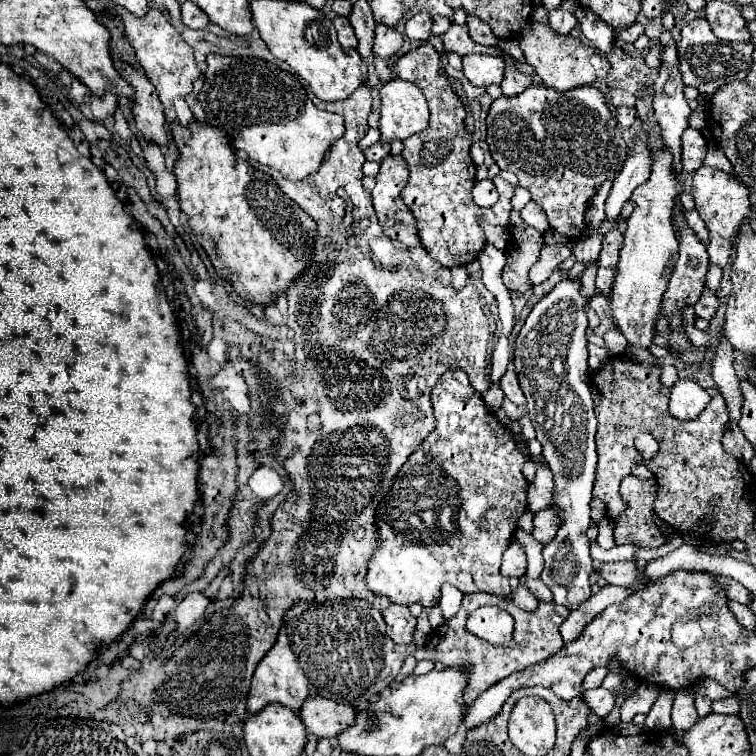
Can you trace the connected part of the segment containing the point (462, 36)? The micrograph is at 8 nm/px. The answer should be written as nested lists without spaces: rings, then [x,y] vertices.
[[[452,25],[452,27],[448,29],[448,35],[444,33],[442,39],[444,39],[446,51],[448,51],[448,53],[458,53],[460,57],[470,55],[470,53],[486,53],[486,47],[482,47],[482,45],[478,45],[478,43],[474,43],[474,41],[470,39],[467,25],[464,25],[464,27]]]

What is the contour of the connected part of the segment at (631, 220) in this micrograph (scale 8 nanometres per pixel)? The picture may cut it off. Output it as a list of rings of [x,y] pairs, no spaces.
[[[664,149],[652,153],[650,179],[632,195],[636,209],[628,217],[628,229],[624,231],[624,245],[620,249],[618,273],[612,283],[610,303],[606,317],[626,337],[630,345],[648,349],[656,337],[656,319],[660,317],[660,305],[668,289],[670,271],[676,259],[678,241],[672,231],[672,207],[674,197],[682,193],[680,179],[672,173],[672,155]]]

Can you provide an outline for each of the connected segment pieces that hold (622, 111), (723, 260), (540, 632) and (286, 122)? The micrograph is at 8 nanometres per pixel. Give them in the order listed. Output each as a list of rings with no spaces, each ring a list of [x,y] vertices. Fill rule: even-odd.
[[[616,107],[614,117],[622,129],[630,129],[632,123],[636,121],[636,109],[634,107]]]
[[[700,167],[694,173],[692,181],[692,195],[696,201],[696,211],[700,213],[702,221],[710,229],[710,243],[708,243],[708,255],[710,255],[710,265],[726,267],[730,261],[730,251],[732,251],[732,241],[738,235],[738,227],[752,215],[752,203],[750,203],[750,191],[740,185],[734,177],[720,169],[712,167]]]
[[[470,593],[464,595],[462,599],[462,607],[460,611],[454,615],[452,621],[446,621],[442,627],[436,629],[436,633],[430,635],[426,645],[450,645],[450,667],[452,665],[472,665],[470,669],[470,677],[468,677],[468,685],[464,690],[464,701],[466,705],[472,704],[476,698],[482,694],[488,687],[492,687],[494,683],[498,683],[500,679],[508,677],[510,673],[516,673],[532,663],[538,663],[546,657],[550,657],[552,653],[556,653],[564,643],[562,637],[558,633],[558,627],[566,621],[568,617],[568,609],[564,609],[564,605],[556,605],[554,601],[538,603],[538,609],[534,611],[524,611],[518,609],[514,605],[512,599],[504,599],[504,597],[496,597],[496,595],[488,595],[488,593]],[[483,605],[493,605],[502,607],[504,611],[508,611],[510,615],[518,615],[518,625],[514,629],[514,639],[506,645],[492,645],[480,637],[474,635],[474,649],[472,649],[472,635],[466,631],[466,619],[468,615]]]
[[[208,57],[208,69],[204,73],[204,85],[200,89],[198,101],[204,107],[206,123],[224,131],[234,145],[250,159],[280,171],[286,179],[302,181],[304,177],[316,173],[324,161],[326,151],[344,135],[342,115],[332,115],[320,111],[310,101],[304,85],[292,75],[280,69],[276,63],[252,57]]]

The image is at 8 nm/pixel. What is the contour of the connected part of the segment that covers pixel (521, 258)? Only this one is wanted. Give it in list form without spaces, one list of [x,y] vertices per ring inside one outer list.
[[[512,211],[510,225],[524,227],[524,235],[516,235],[516,247],[508,247],[508,267],[502,273],[502,279],[510,291],[524,293],[530,285],[528,271],[538,261],[544,239],[536,229],[522,223],[518,211]]]

